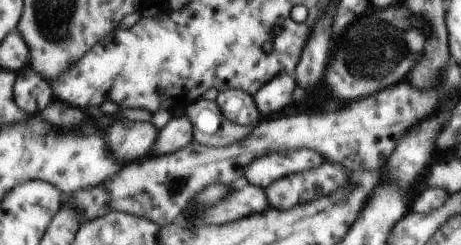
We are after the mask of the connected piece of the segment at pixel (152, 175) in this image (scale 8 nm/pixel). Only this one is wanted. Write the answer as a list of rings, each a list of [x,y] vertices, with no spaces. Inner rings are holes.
[[[400,82],[400,86],[380,90],[380,94],[372,94],[372,98],[352,102],[344,112],[262,118],[244,141],[226,147],[208,147],[193,140],[174,153],[156,155],[154,158],[150,156],[144,162],[130,164],[116,179],[66,196],[66,202],[74,203],[83,212],[83,222],[107,216],[113,211],[123,211],[147,217],[164,227],[180,220],[197,193],[213,183],[236,185],[253,161],[271,153],[308,148],[319,151],[327,161],[342,164],[350,171],[374,172],[386,164],[396,140],[414,122],[430,114],[436,104],[436,90],[418,90],[406,82]]]

